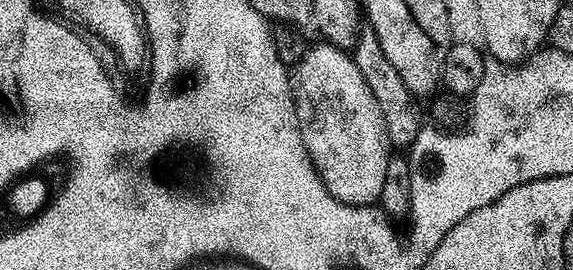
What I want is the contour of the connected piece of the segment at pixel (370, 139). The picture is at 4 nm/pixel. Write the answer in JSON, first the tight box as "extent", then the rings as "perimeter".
{"extent":[296,43,392,206],"perimeter":[[[328,43],[311,45],[296,73],[296,119],[324,187],[348,206],[375,205],[381,196],[392,145],[381,108],[365,77],[347,51]]]}

